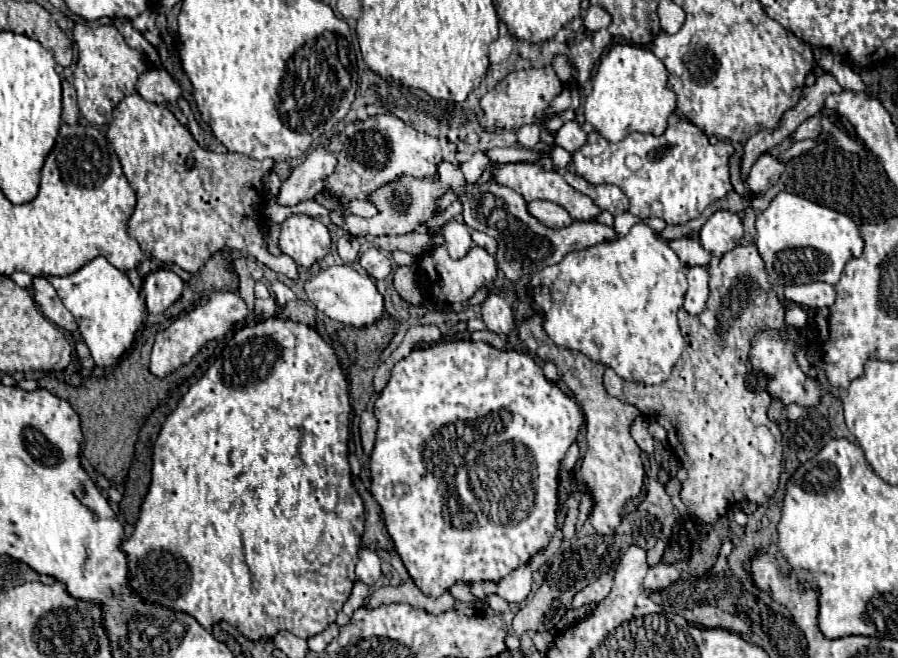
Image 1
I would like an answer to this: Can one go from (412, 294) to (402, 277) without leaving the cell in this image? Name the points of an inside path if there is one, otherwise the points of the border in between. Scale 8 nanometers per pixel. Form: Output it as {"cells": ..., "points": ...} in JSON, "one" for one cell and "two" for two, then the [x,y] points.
{"cells":"one","points":[[408,286]]}

